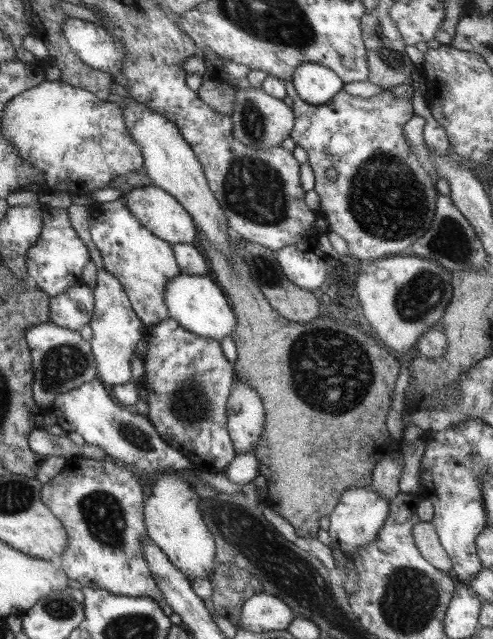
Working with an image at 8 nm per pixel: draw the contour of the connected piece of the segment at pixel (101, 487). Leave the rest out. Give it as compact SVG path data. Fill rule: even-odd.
M106 456L103 460L85 459L82 457L71 457L68 458L68 462L65 464L63 471L57 476L51 478L49 482L46 482L41 488L41 501L49 507L53 515L59 517L59 521L63 527L65 527L65 532L67 533L67 546L65 546L65 552L59 557L58 564L65 571L70 580L77 580L82 586L89 586L91 588L97 587L108 590L111 594L118 594L123 596L133 596L133 597L150 597L155 601L162 601L161 589L157 587L155 579L151 576L151 569L149 569L149 564L145 561L143 557L143 538L147 538L148 534L145 531L145 521L144 521L144 502L143 502L143 484L141 478L134 474L133 470L122 466L120 463L116 463L113 459Z

